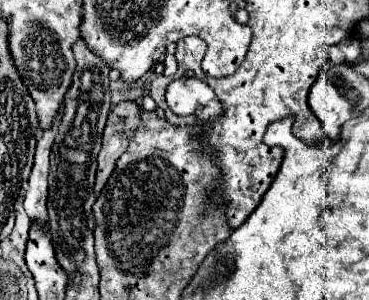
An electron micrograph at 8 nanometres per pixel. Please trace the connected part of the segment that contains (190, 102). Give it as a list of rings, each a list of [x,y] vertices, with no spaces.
[[[178,78],[166,90],[170,108],[222,108],[216,94],[198,78]]]

